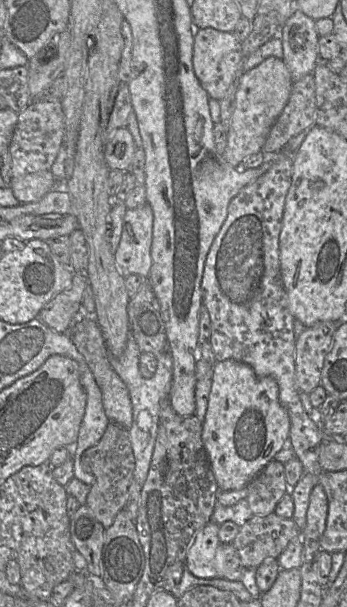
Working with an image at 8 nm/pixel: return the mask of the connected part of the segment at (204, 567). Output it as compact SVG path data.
M208 522L196 534L184 562L185 569L195 577L204 579L228 578L228 574L218 574L215 554L221 543L218 537L219 525Z

